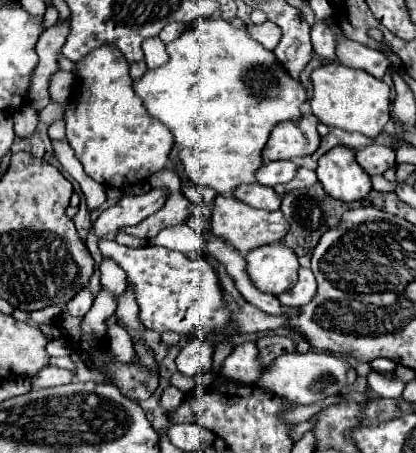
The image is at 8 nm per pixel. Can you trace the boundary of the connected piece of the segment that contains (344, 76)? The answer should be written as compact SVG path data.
M332 61L314 69L310 79L314 85L310 107L320 123L340 127L344 131L358 131L366 137L376 137L390 121L390 87L366 71Z

